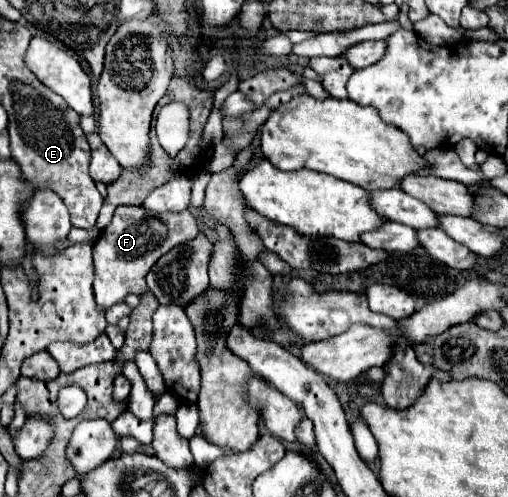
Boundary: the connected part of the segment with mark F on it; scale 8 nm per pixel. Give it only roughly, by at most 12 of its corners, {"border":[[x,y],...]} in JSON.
{"border":[[118,206],[94,244],[100,308],[146,292],[194,216]]}

